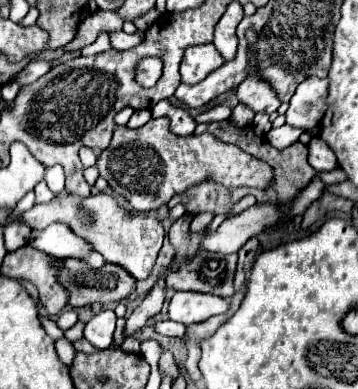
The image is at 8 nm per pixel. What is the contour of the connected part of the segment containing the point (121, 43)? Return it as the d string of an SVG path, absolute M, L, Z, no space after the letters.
M116 31L110 32L109 37L112 49L123 51L140 44L144 38L144 33L137 31L137 33L127 34L123 31Z

